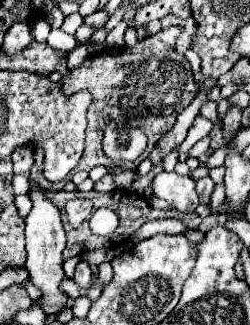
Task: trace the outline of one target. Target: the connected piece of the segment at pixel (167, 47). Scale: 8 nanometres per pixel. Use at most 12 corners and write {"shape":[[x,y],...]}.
{"shape":[[175,29],[101,49],[73,71],[89,89],[85,153],[75,171],[117,165],[101,149],[107,115],[131,119],[147,149],[195,99]]}

